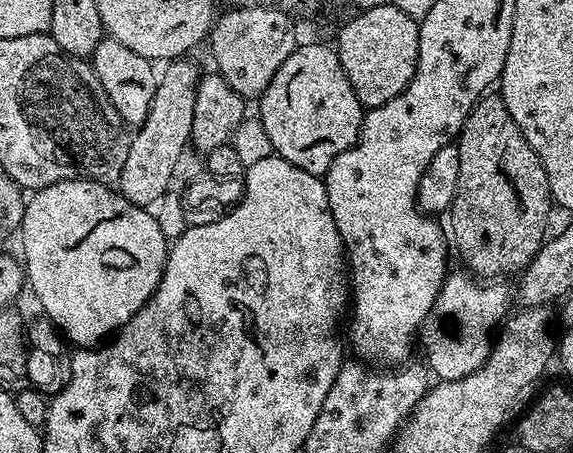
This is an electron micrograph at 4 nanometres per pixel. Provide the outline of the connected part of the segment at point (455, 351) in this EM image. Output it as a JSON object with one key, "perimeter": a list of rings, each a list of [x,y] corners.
{"perimeter":[[[447,272],[420,330],[420,349],[426,352],[425,364],[438,381],[464,379],[464,375],[472,375],[472,371],[481,369],[490,358],[496,330],[511,312],[511,286],[509,289],[500,285],[504,283],[483,283],[469,272],[461,272]]]}

